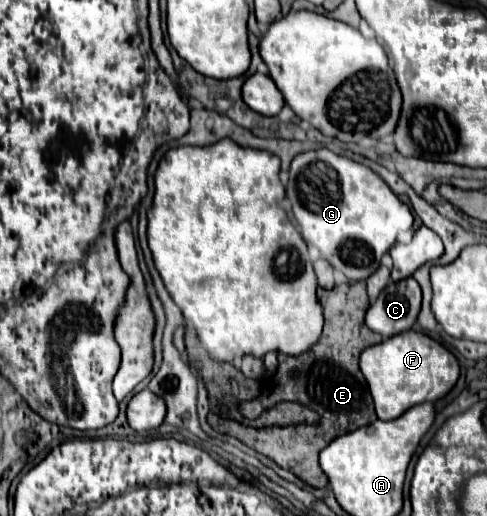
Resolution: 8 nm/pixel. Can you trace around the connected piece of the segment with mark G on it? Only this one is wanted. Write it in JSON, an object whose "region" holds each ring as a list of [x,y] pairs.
{"region":[[[326,148],[302,152],[292,160],[286,196],[292,204],[294,218],[302,228],[304,242],[314,244],[320,250],[322,258],[326,258],[336,270],[346,274],[350,280],[366,280],[378,268],[382,254],[386,254],[396,242],[409,243],[413,238],[412,212],[396,198],[388,184],[370,168],[350,158],[338,156]]]}

